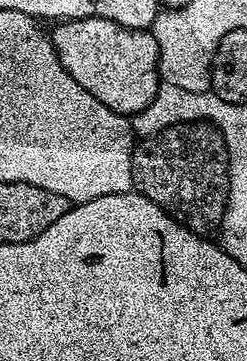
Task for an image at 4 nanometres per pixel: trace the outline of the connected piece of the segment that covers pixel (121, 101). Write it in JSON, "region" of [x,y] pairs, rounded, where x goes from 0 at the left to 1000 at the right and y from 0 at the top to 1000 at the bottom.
{"region":[[[425,50],[259,55],[219,69],[198,97],[247,183],[393,283],[441,294],[474,316],[530,327],[579,307],[619,280],[652,230],[644,208],[640,127],[607,86],[571,78],[474,72]]]}

